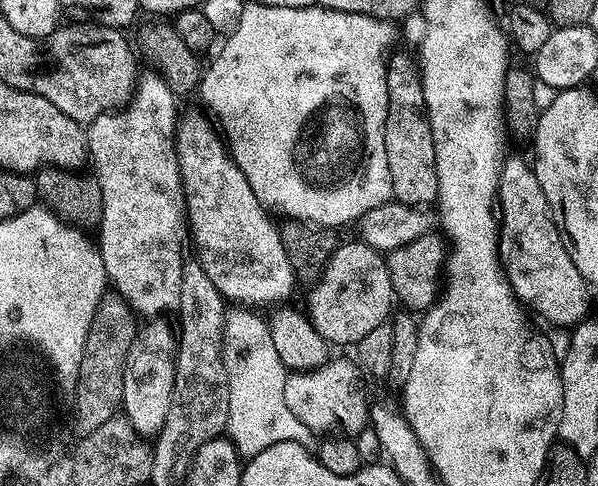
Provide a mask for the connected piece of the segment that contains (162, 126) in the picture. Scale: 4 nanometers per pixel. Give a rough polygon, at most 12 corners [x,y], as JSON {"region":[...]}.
{"region":[[150,71],[89,122],[106,276],[146,319],[180,299],[180,109]]}

